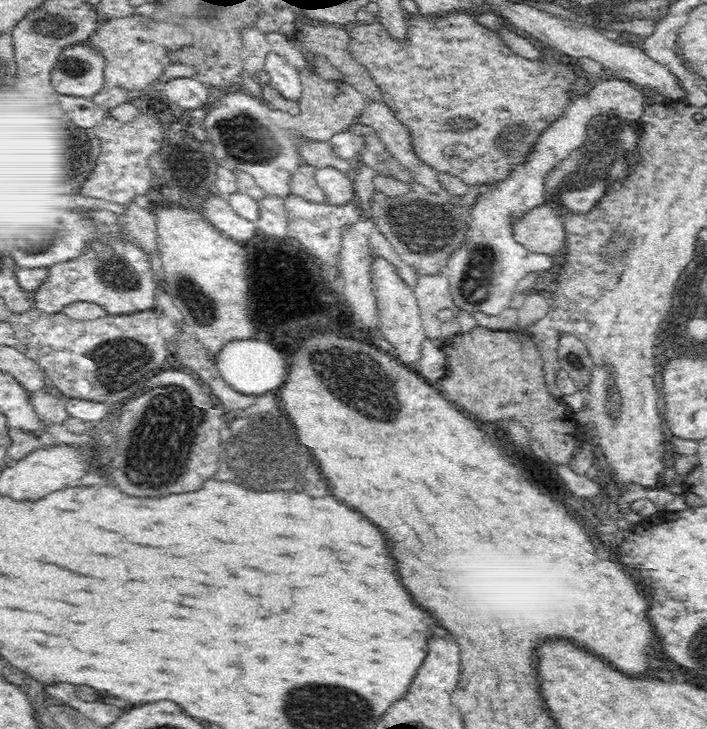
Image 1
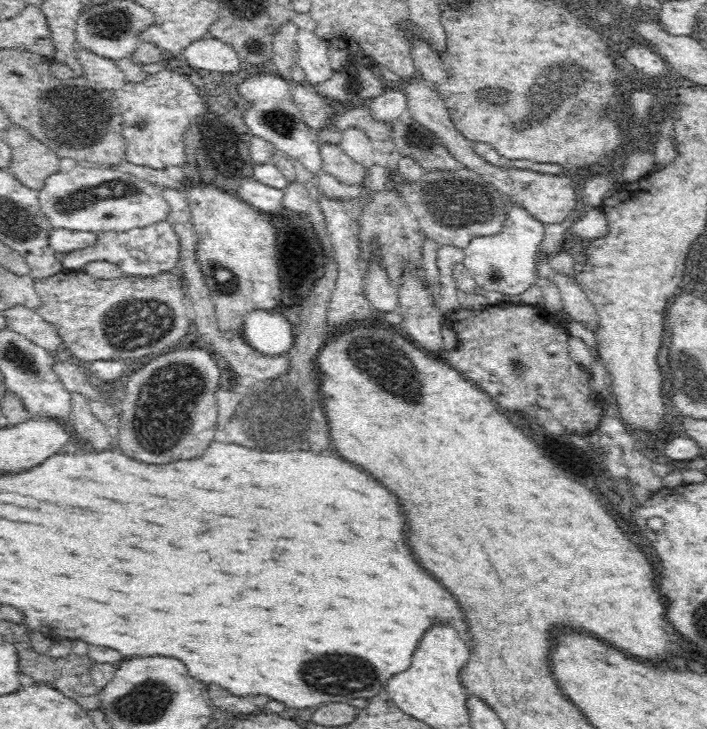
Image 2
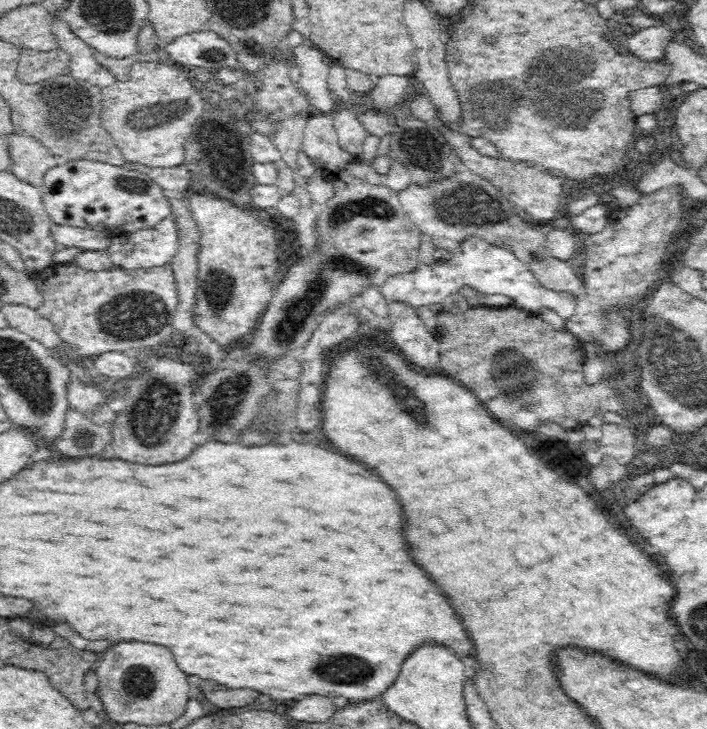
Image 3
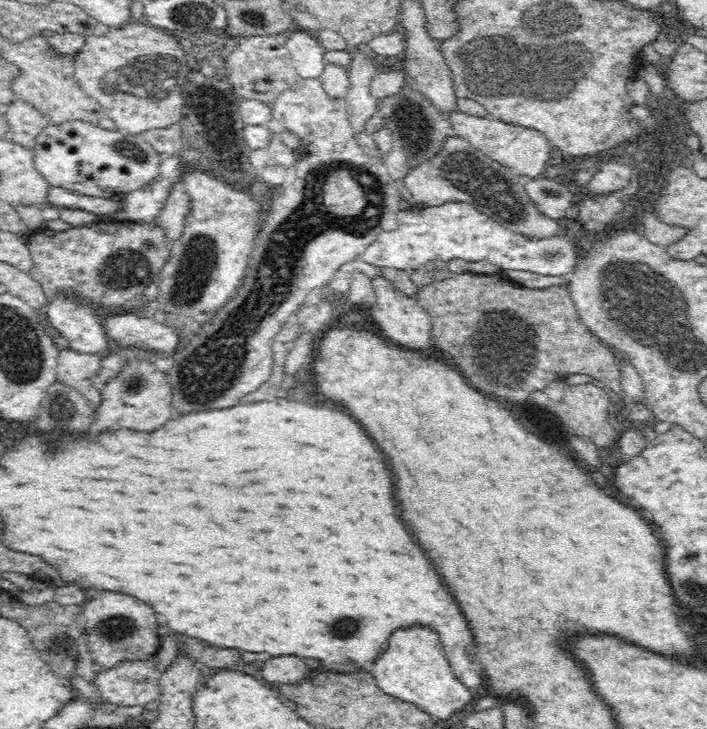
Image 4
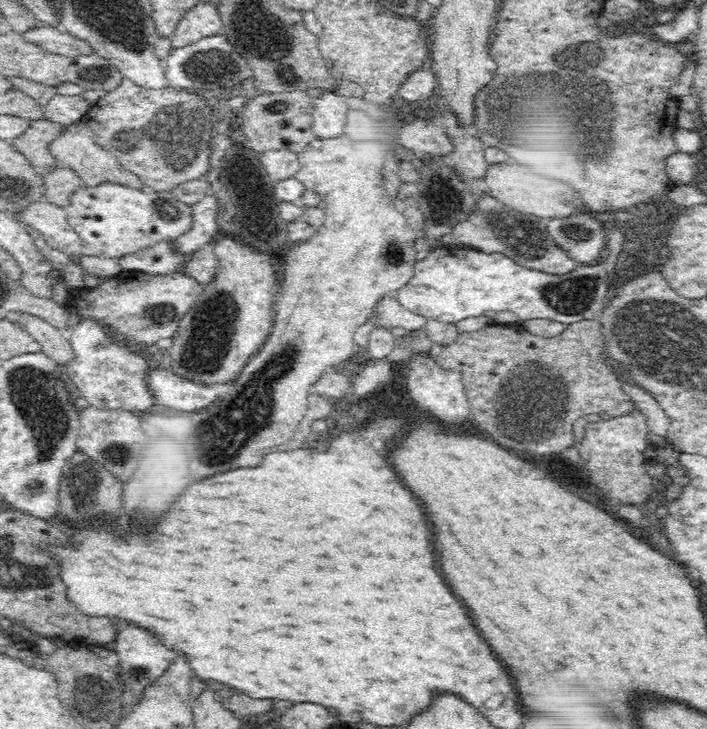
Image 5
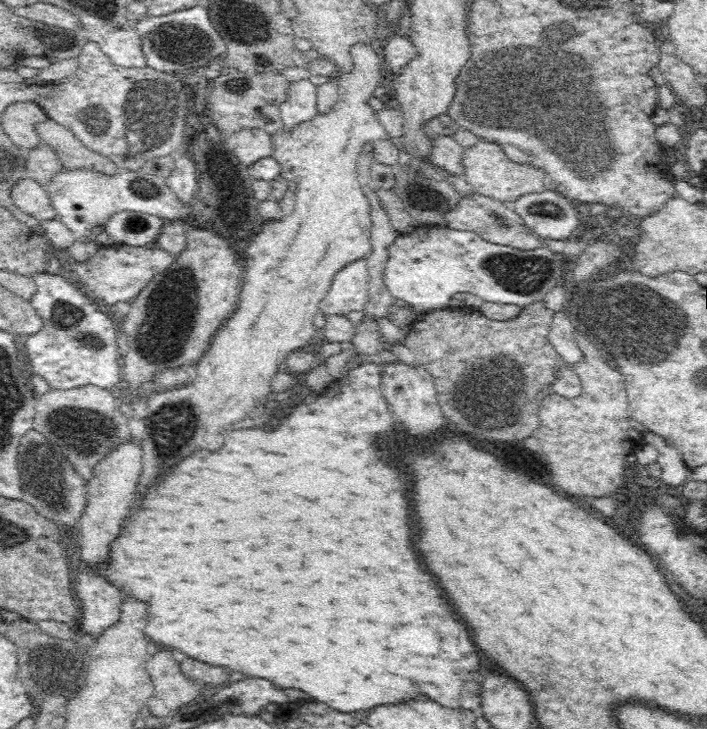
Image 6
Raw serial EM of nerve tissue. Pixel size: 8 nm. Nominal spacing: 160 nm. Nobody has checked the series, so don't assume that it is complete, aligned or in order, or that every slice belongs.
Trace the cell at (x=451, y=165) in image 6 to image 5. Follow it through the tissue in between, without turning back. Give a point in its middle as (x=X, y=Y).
(x=468, y=157)

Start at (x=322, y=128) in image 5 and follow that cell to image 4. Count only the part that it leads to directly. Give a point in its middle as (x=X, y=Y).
(x=308, y=55)

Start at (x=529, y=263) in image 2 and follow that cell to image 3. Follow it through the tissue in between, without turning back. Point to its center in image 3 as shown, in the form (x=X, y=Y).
(x=485, y=269)

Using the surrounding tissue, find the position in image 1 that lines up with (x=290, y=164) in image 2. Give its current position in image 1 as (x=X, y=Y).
(x=259, y=193)

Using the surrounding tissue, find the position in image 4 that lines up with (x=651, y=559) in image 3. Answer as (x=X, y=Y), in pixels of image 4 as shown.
(x=643, y=523)

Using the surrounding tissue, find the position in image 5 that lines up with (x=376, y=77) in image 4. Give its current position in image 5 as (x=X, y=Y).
(x=406, y=130)

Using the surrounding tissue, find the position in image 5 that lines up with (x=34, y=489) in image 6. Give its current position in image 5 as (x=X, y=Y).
(x=63, y=513)

